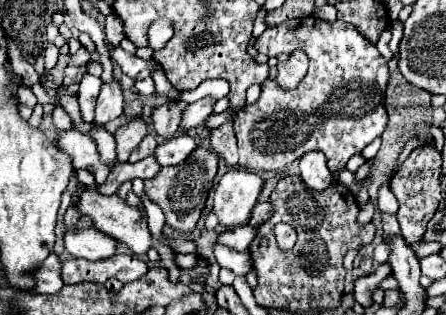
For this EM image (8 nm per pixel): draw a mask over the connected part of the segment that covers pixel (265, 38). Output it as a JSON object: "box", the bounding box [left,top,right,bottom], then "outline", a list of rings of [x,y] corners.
{"box":[234,16,388,182],"outline":[[[316,16],[294,18],[274,28],[266,28],[256,38],[256,50],[278,56],[288,48],[304,50],[310,68],[294,90],[284,90],[276,80],[266,80],[258,102],[244,106],[234,120],[238,138],[240,168],[250,172],[280,172],[310,150],[320,150],[328,158],[332,178],[338,182],[346,162],[362,152],[386,128],[384,90],[388,82],[388,62],[362,34],[346,22],[324,22]]]}

